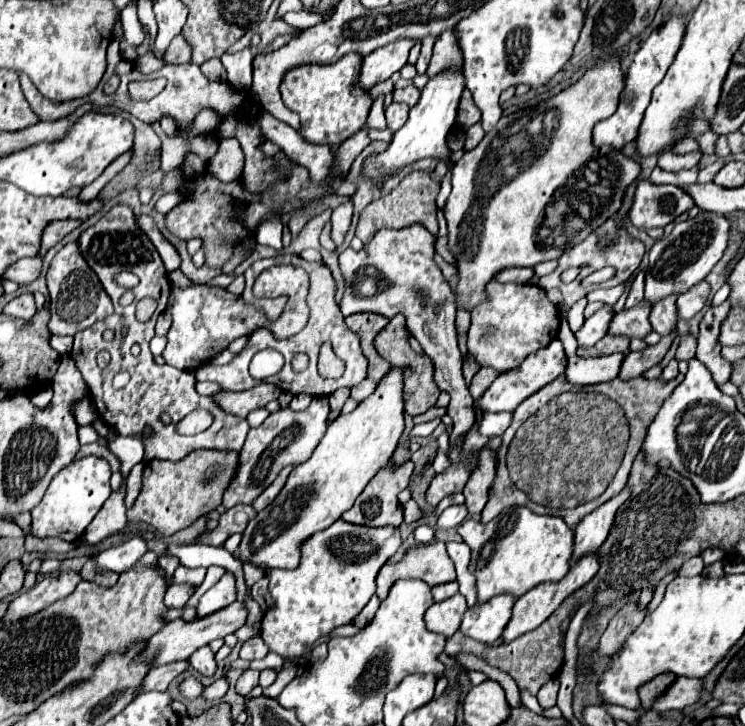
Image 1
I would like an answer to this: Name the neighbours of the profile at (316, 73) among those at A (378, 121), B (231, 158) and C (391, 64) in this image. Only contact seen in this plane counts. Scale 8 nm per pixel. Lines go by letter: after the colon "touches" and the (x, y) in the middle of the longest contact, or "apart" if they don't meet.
A: touches (368, 113)
B: apart
C: touches (359, 76)

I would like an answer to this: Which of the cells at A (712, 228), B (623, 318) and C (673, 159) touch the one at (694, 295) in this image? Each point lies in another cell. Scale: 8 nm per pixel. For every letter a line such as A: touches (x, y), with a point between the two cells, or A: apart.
A: touches (691, 287)
B: apart
C: apart

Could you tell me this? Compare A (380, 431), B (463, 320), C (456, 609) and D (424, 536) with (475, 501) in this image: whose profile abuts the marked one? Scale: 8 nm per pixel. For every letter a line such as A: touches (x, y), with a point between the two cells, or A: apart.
A: apart
B: apart
C: apart
D: apart

